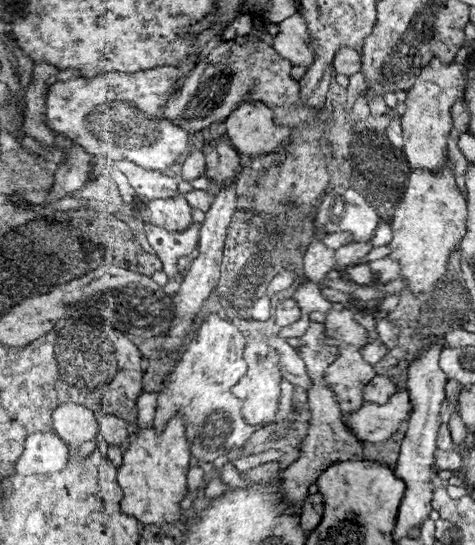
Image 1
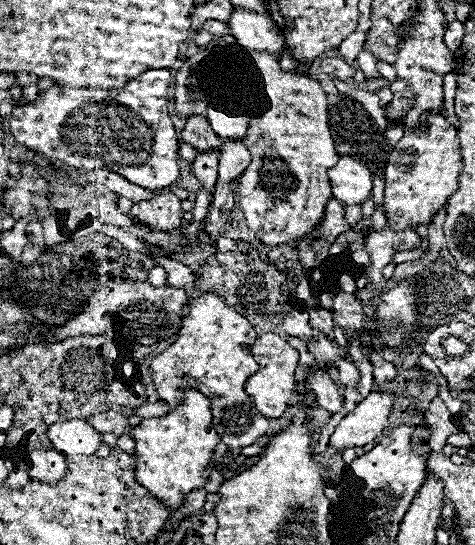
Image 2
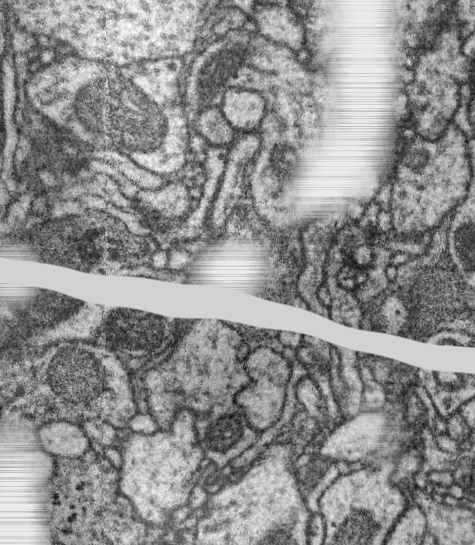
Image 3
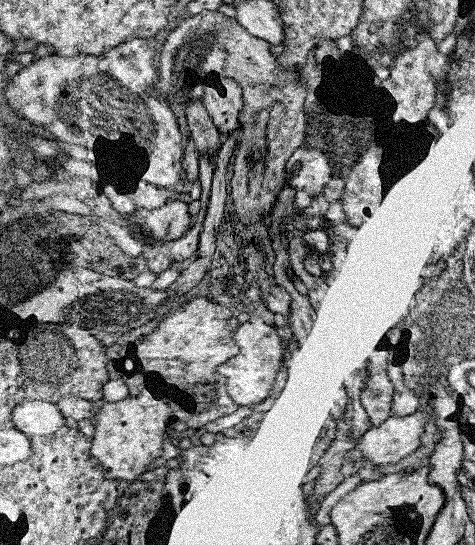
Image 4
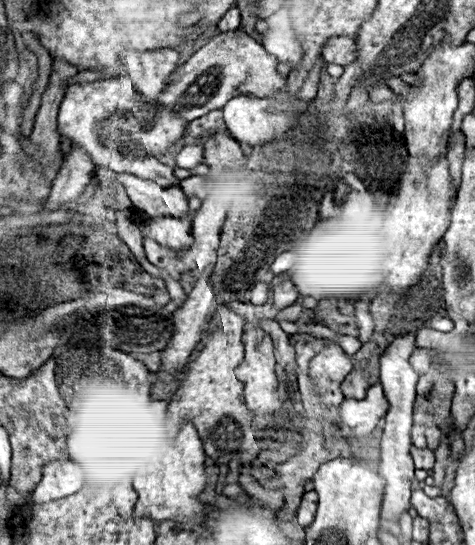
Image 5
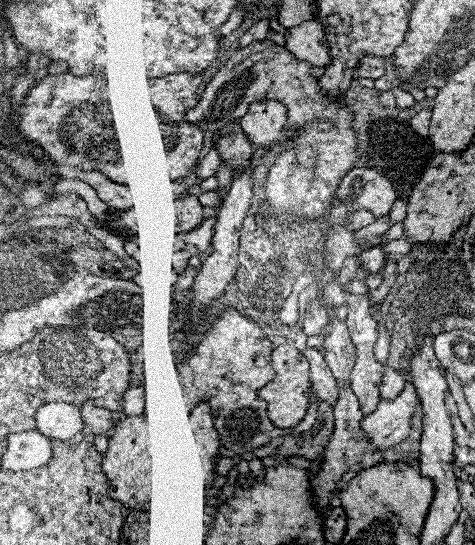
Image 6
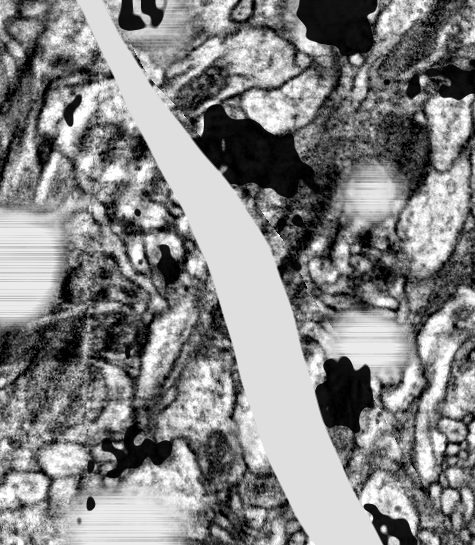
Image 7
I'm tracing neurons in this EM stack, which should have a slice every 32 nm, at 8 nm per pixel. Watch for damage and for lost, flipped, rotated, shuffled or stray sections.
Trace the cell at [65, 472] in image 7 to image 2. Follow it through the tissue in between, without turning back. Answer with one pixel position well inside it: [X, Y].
[74, 438]

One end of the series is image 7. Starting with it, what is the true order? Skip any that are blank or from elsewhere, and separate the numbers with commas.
7, 5, 1, 6, 4, 3, 2

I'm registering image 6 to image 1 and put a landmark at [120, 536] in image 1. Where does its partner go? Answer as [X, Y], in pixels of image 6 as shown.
[106, 524]

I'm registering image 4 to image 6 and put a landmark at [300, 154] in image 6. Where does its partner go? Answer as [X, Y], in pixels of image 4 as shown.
[256, 143]

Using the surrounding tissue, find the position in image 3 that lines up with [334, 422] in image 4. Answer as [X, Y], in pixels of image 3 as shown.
[310, 416]

